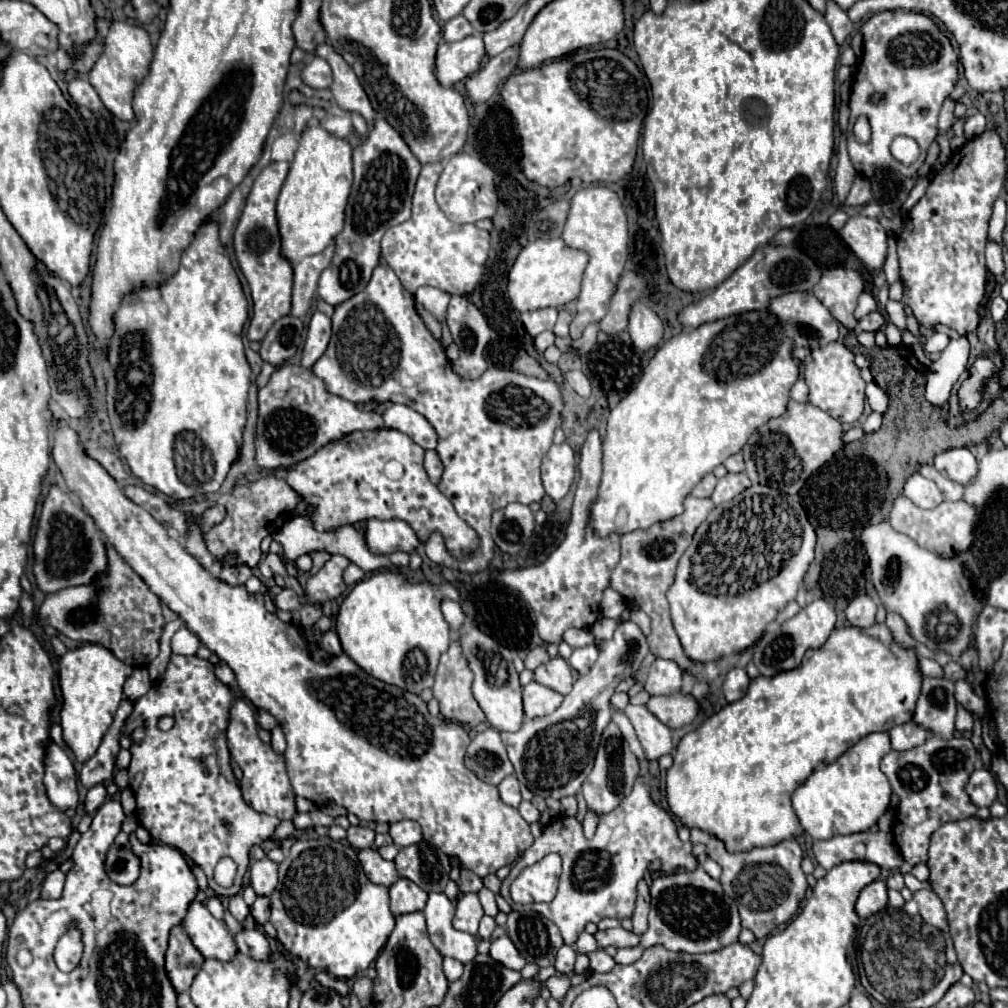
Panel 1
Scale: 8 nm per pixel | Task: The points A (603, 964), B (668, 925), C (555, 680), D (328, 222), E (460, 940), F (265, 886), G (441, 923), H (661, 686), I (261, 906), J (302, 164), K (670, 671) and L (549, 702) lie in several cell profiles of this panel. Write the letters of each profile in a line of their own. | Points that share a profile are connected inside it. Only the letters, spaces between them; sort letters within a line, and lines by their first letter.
A
B
C
D J
E G
F
H K
I
L

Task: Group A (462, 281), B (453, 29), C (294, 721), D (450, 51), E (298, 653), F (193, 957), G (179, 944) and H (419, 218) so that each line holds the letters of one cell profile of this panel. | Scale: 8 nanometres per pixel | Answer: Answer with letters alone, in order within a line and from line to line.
A H
B
C E
D
F G

